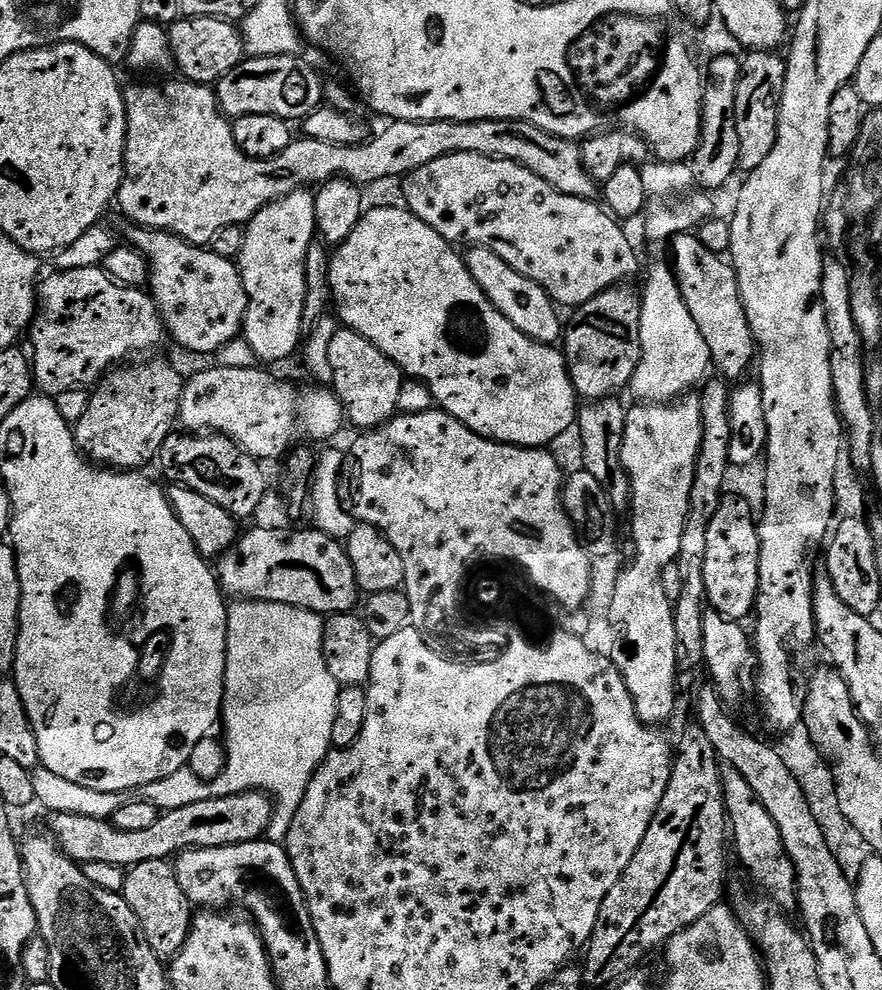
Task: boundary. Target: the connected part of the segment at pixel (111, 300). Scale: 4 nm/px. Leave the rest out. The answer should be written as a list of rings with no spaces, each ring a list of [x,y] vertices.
[[[100,266],[66,268],[53,273],[53,276],[45,275],[39,285],[36,314],[30,325],[32,379],[43,395],[54,398],[71,388],[95,385],[113,366],[132,358],[127,356],[148,352],[166,340],[164,320],[145,289],[127,288],[114,282]]]

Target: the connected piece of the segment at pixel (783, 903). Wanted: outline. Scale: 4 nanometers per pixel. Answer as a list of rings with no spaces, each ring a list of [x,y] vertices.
[[[725,767],[722,772],[724,786],[724,811],[728,814],[731,843],[736,843],[736,852],[740,855],[740,864],[748,871],[748,876],[763,890],[781,909],[795,905],[796,871],[782,846],[782,834],[774,826],[774,818],[766,814],[766,806],[754,794],[750,782],[738,774],[736,768]]]

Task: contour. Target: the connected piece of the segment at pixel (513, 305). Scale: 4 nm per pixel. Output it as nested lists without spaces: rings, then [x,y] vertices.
[[[469,247],[463,253],[463,258],[470,270],[470,278],[474,278],[478,286],[482,286],[482,294],[486,294],[498,314],[502,314],[502,318],[506,318],[513,326],[518,326],[518,330],[522,330],[526,338],[551,345],[561,339],[562,320],[560,324],[560,316],[556,313],[558,305],[545,288],[538,286],[538,282],[518,274],[518,270],[510,266],[510,262],[502,262],[502,258],[498,258],[498,254],[494,254],[494,250],[489,248]]]

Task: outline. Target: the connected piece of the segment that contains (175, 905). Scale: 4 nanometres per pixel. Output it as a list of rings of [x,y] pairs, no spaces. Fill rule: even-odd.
[[[151,860],[127,869],[124,874],[123,898],[134,910],[150,950],[161,962],[171,961],[182,950],[192,929],[194,906],[182,894],[178,878],[168,860]]]

